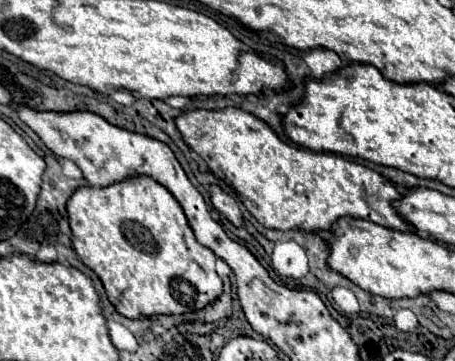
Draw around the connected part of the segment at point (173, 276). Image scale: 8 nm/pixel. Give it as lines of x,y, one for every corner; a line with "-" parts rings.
133,175
129,179
123,179
123,181
117,181
109,187
79,187
67,201
67,213
69,213
69,225
71,225
71,231
73,231
73,237
71,237
71,245
73,245
73,251
77,253
77,257
101,279
107,295
109,295
109,301
113,303
113,307
125,315
125,317
131,317
131,319
139,319
139,317
153,317
153,315
179,315
179,313
187,313
187,311
195,311
195,309
201,309
205,305
209,305
213,299
217,299
223,291
223,281
219,279
217,271
215,271
215,253
211,249
207,249
205,245
201,245
187,219
185,219
185,213
181,209
181,205
175,201
175,197
161,185
157,183
155,179
147,177
147,175

